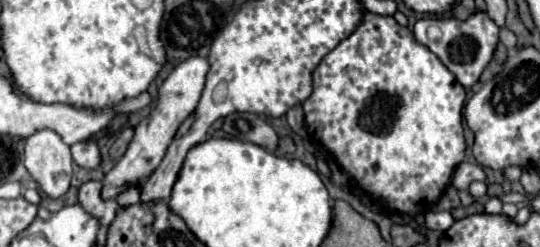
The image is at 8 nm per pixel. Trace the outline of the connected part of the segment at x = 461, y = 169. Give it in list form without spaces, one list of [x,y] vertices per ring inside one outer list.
[[[462,162],[456,166],[454,176],[452,176],[452,186],[460,192],[466,190],[470,186],[470,182],[474,180],[484,180],[484,170],[478,164],[470,164],[470,162]]]

